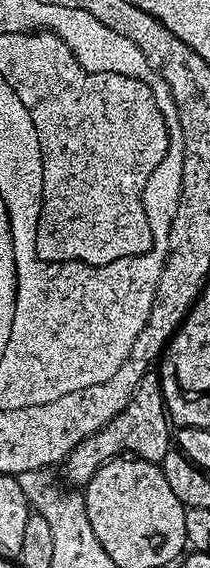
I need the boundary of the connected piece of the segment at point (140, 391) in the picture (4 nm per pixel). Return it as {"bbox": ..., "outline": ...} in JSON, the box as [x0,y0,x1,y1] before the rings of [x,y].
{"bbox":[63,372,171,488],"outline":[[[150,372],[143,375],[137,382],[131,400],[110,420],[103,428],[99,428],[90,438],[84,440],[66,456],[63,463],[66,483],[74,487],[83,488],[95,476],[95,472],[111,458],[132,456],[140,458],[142,462],[160,464],[171,449],[171,419],[165,408],[165,397],[161,391],[161,375]]]}

